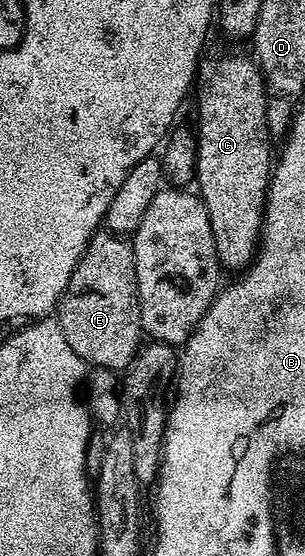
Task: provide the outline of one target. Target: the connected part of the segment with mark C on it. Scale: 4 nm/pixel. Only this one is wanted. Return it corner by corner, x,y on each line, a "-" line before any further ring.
245,56
202,59
195,77
195,96
196,92
195,188
207,206
207,218
211,218
211,234
215,234
215,250
222,269
240,269
241,260
249,262
256,257
263,235
271,175
270,97
260,68

